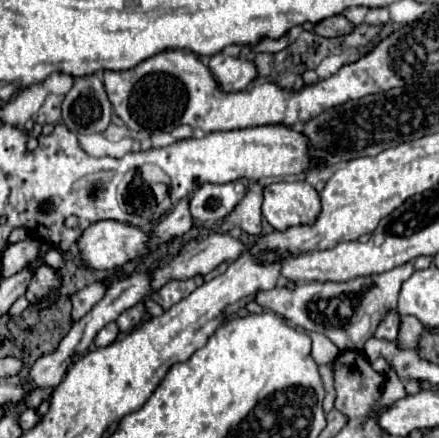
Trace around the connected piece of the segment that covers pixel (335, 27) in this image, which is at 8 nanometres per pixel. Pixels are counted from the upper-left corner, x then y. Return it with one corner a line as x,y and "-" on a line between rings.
331,16
331,18
325,18
325,20
317,22
313,26
313,32
319,34
319,36
333,38
333,36
341,36
341,34
351,32
351,28
353,28
353,24
347,22
343,16

